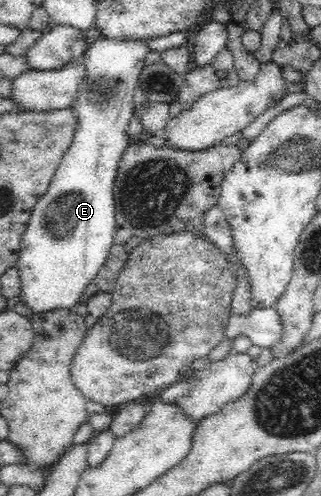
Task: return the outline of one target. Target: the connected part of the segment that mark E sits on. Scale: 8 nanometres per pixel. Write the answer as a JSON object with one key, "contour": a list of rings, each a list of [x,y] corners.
{"contour":[[[101,37],[83,55],[81,63],[87,69],[87,83],[79,89],[79,97],[70,107],[77,116],[73,145],[62,158],[62,165],[51,179],[47,193],[35,204],[27,231],[20,239],[21,249],[16,263],[21,278],[20,297],[34,311],[33,314],[51,309],[71,309],[82,300],[87,283],[91,283],[109,255],[115,233],[113,179],[123,151],[132,143],[127,138],[127,125],[135,108],[133,99],[137,97],[134,93],[138,78],[145,67],[146,55],[151,51],[146,43],[141,39],[109,40]]]}

